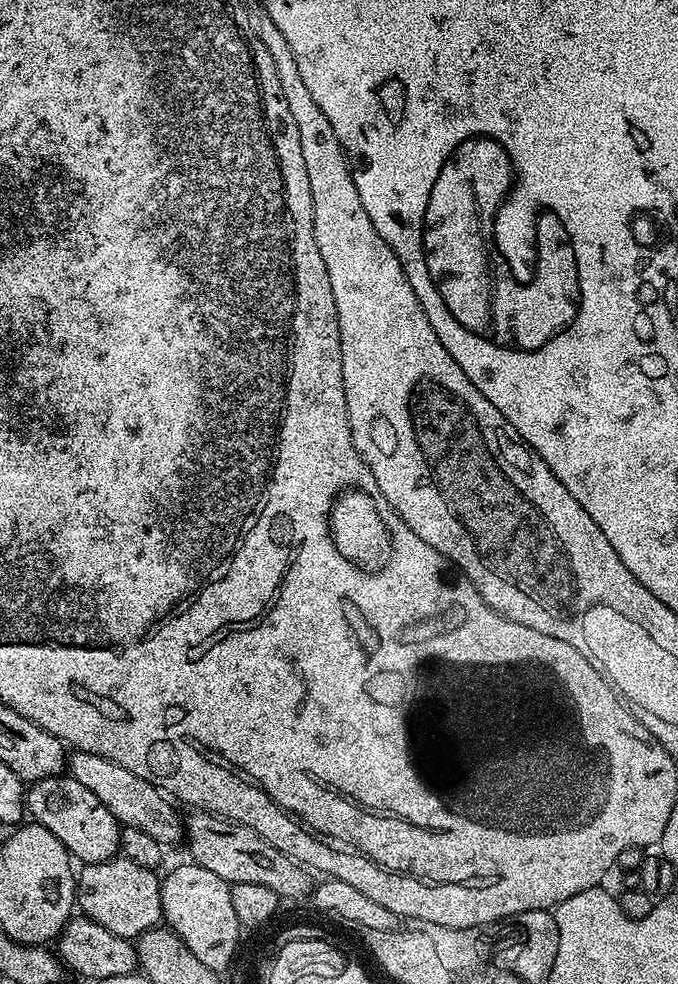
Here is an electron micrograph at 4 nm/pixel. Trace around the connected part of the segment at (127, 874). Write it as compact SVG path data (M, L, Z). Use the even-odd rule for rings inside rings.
M123 856L84 864L77 873L77 907L83 915L112 933L134 940L157 927L163 919L160 881L153 869L140 866Z

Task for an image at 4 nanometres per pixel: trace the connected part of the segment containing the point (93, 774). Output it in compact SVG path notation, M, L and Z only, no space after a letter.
M73 751L67 757L66 768L74 779L86 786L86 790L98 797L98 802L108 808L120 825L134 826L168 846L183 839L184 824L169 797L150 782L138 778L138 774L130 774L126 766L118 766L98 754Z

